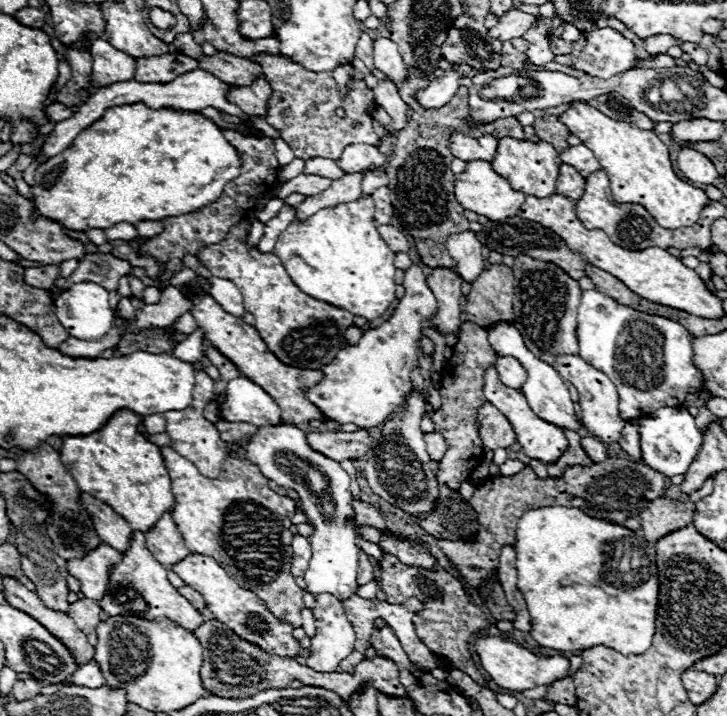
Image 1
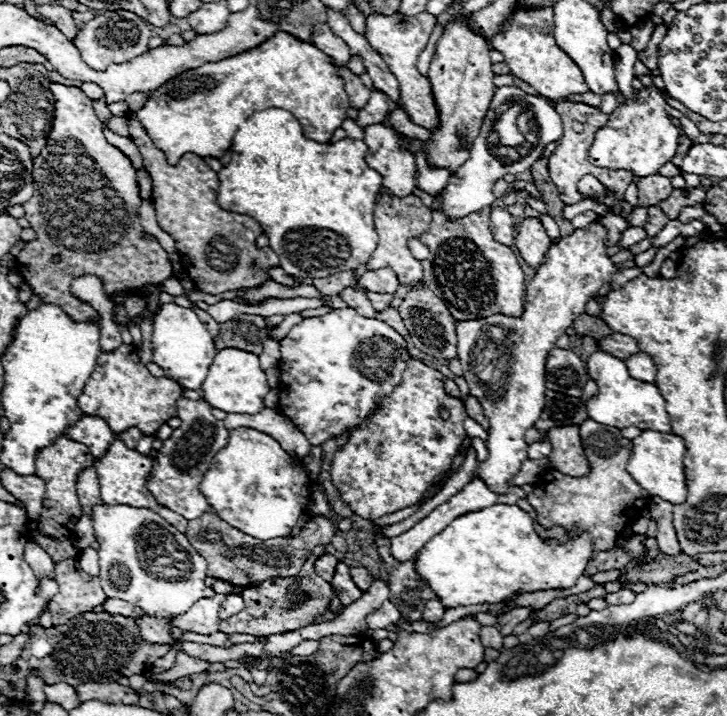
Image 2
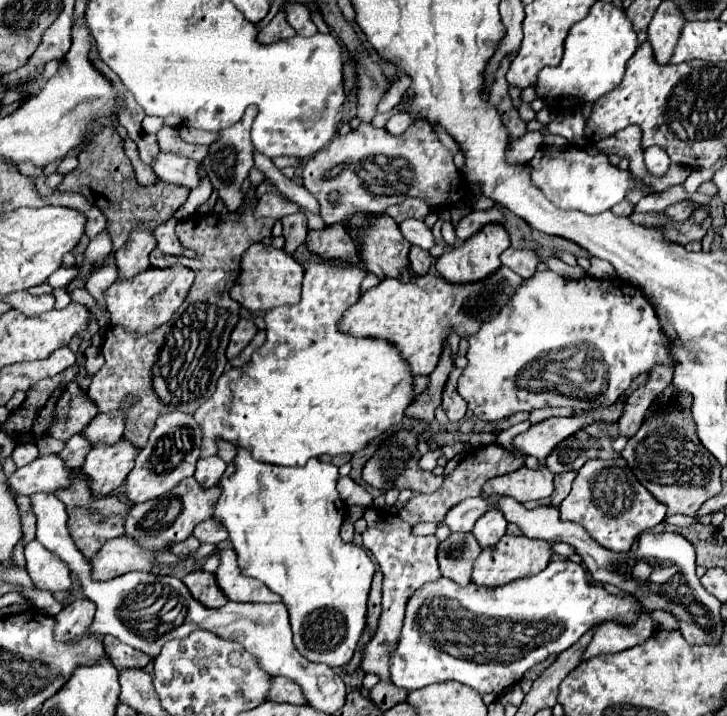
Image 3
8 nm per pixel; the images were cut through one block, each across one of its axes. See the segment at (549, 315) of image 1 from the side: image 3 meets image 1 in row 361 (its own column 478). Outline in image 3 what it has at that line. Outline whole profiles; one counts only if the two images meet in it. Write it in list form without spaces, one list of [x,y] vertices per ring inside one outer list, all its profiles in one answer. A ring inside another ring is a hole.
[[[452,532],[444,542],[438,546],[438,566],[444,578],[450,578],[452,582],[460,586],[468,586],[472,582],[472,570],[474,560],[482,546],[474,538],[472,532]]]

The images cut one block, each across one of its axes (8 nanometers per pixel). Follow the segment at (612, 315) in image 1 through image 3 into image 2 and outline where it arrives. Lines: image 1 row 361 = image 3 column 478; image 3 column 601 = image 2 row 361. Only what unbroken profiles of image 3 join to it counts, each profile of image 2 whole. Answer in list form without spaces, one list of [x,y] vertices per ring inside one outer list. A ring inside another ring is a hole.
[[[594,350],[588,360],[588,374],[590,378],[598,384],[598,396],[588,400],[586,412],[588,418],[606,424],[606,426],[616,426],[616,428],[626,428],[626,426],[636,426],[640,430],[658,430],[658,432],[670,432],[670,418],[666,412],[666,400],[662,398],[660,390],[654,384],[646,384],[640,380],[634,380],[628,374],[626,362],[602,352]]]

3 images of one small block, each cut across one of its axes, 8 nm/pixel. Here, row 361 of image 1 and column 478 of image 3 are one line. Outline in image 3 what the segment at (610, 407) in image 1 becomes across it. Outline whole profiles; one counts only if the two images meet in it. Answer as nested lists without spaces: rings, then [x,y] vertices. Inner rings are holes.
[[[502,536],[500,544],[484,548],[476,558],[472,580],[480,586],[500,586],[508,584],[520,576],[530,576],[540,572],[552,560],[554,542],[548,540],[532,540],[528,536]]]

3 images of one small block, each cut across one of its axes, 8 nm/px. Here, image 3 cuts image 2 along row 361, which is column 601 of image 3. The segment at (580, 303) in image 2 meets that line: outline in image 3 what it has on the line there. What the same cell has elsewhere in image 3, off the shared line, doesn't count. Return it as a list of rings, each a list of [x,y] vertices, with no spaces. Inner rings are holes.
[[[616,458],[616,460],[588,460],[580,470],[576,480],[572,482],[572,492],[564,498],[564,502],[560,504],[560,520],[570,520],[576,522],[580,526],[584,526],[584,530],[604,548],[612,550],[612,552],[628,552],[634,544],[634,540],[644,532],[644,530],[652,530],[656,524],[660,524],[666,516],[666,508],[664,504],[660,504],[632,474],[632,470],[628,468],[624,458]]]

